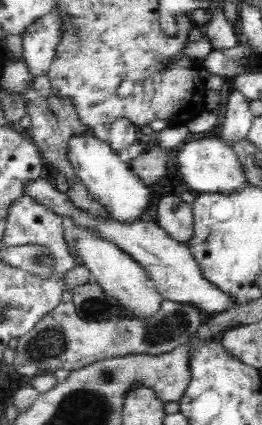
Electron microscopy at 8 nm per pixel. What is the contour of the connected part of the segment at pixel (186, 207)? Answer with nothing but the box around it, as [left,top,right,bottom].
[156,195,194,244]

